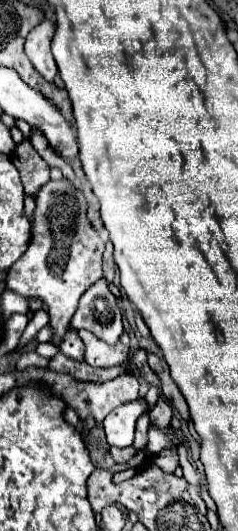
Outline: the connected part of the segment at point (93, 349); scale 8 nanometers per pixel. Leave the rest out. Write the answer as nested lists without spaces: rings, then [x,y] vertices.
[[[78,330],[82,342],[86,344],[86,354],[84,360],[90,366],[98,366],[98,368],[110,368],[110,366],[118,366],[118,364],[126,364],[128,362],[128,354],[130,348],[124,346],[122,342],[108,346],[106,342],[102,342],[100,338],[96,338],[92,332],[88,330]]]

